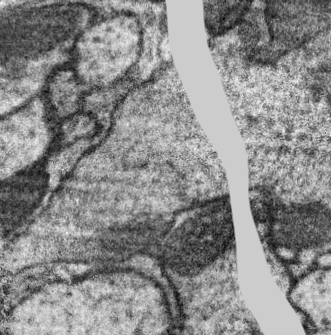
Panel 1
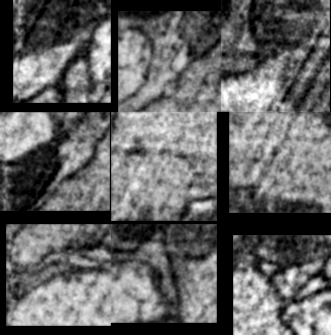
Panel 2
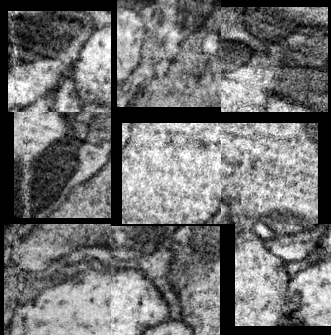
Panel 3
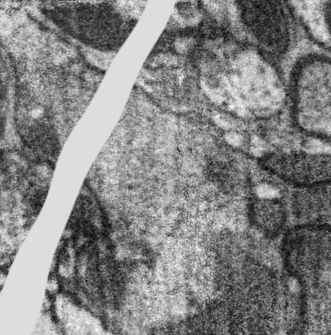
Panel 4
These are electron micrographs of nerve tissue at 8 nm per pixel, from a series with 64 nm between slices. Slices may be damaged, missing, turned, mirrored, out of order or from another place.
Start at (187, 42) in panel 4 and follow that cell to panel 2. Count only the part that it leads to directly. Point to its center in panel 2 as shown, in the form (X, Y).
(75, 86)

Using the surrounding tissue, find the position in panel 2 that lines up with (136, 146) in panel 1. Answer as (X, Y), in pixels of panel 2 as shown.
(144, 139)

